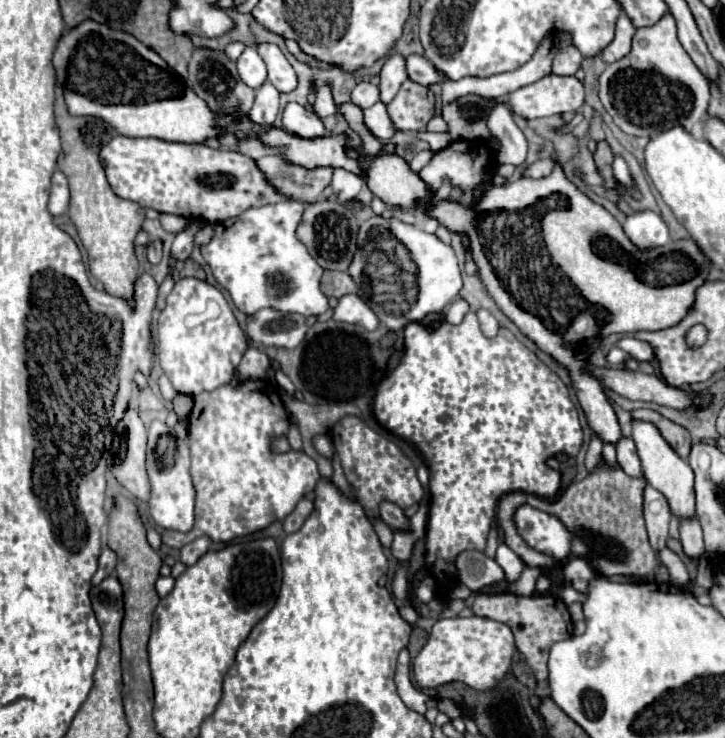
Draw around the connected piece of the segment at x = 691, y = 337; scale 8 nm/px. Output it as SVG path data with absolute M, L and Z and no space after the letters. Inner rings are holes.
M693 325L693 327L687 331L687 345L689 345L691 349L701 347L705 341L707 341L707 329L705 329L703 325Z

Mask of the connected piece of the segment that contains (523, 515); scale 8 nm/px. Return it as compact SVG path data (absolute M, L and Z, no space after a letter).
M519 505L513 515L519 537L535 551L565 563L571 555L573 535L565 529L565 523L551 513L533 509L531 505Z

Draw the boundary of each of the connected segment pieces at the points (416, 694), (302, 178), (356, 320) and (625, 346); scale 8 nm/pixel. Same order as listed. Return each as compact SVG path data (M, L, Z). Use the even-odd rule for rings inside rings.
M403 649L399 653L399 661L397 661L397 675L395 675L395 685L399 691L399 697L403 699L403 703L417 711L417 713L425 713L427 711L427 699L429 695L425 695L411 679L411 659L407 649Z
M281 155L261 157L257 159L257 167L265 173L265 177L275 189L303 203L317 201L323 189L331 183L331 175L333 175L333 167L305 169L301 165L293 165L285 161L285 157Z
M345 295L345 297L341 297L339 305L335 307L333 319L335 321L343 321L343 323L359 325L359 327L363 327L367 331L373 331L379 325L377 315L357 295Z
M623 337L615 345L621 347L623 351L635 355L639 361L651 361L653 359L653 347L647 341L639 341L635 337Z

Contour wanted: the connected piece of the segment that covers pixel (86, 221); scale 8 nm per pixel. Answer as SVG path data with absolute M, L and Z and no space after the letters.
M61 87L55 91L55 119L61 129L63 151L59 155L59 169L69 179L71 205L69 217L77 227L79 239L89 253L89 271L91 275L105 285L109 295L117 295L133 303L133 283L139 275L139 261L135 257L135 235L139 233L145 213L135 201L125 201L117 197L105 177L105 169L99 161L99 151L107 145L117 133L115 129L95 117L73 117L67 111L65 97Z

